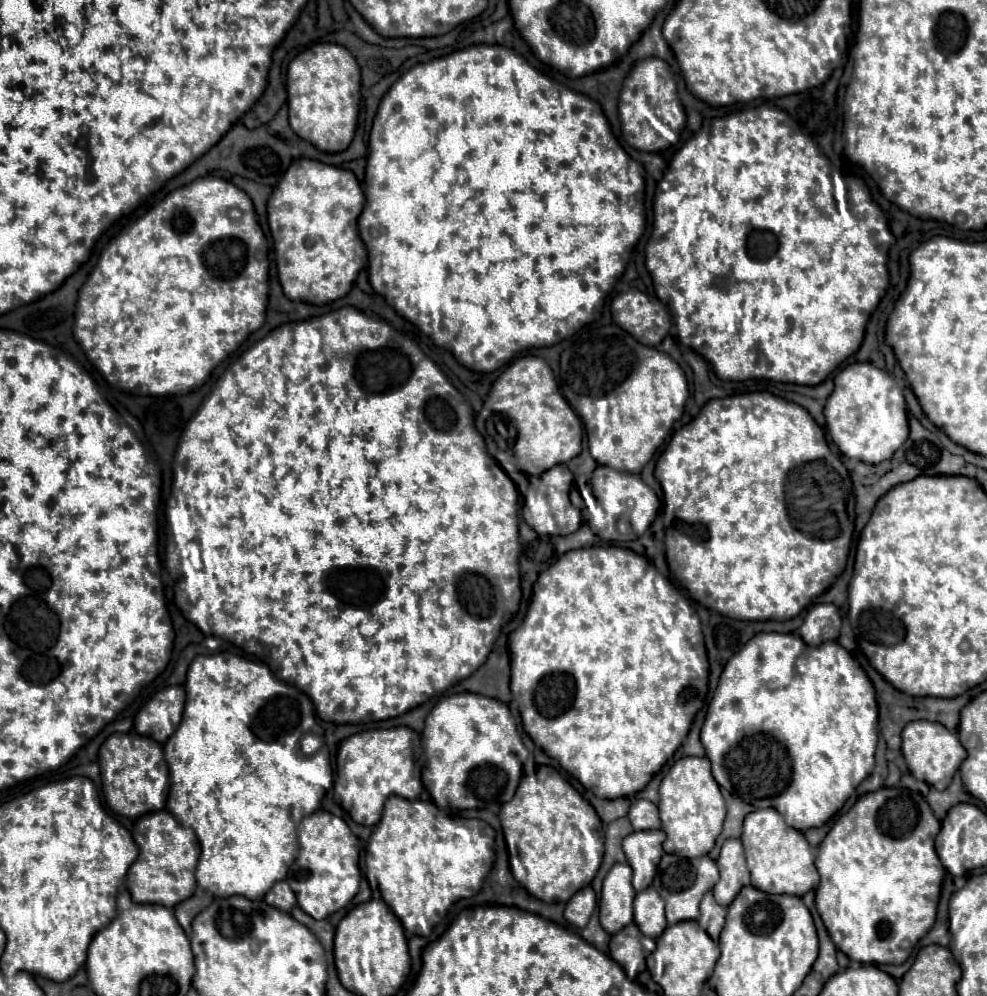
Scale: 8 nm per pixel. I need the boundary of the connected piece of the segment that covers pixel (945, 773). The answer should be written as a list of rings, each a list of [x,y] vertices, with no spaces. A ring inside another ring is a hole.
[[[916,720],[916,722],[908,722],[904,726],[902,754],[906,758],[910,774],[916,780],[922,780],[922,782],[934,786],[936,790],[944,790],[952,782],[954,772],[958,770],[958,766],[966,758],[966,750],[962,748],[958,736],[952,734],[950,730],[946,730],[942,724],[930,722],[930,720]]]

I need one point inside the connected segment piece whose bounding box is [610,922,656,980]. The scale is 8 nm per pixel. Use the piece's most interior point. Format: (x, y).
(629, 947)

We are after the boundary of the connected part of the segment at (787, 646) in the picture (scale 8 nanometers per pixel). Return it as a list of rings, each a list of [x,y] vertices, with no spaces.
[[[760,632],[752,640],[744,644],[740,652],[736,652],[724,666],[718,686],[714,690],[712,702],[708,706],[702,730],[700,730],[700,740],[706,750],[706,758],[712,762],[712,774],[714,780],[726,788],[730,794],[742,798],[744,802],[752,804],[754,808],[776,808],[786,824],[792,828],[798,828],[800,832],[822,826],[826,820],[830,820],[844,804],[846,800],[854,794],[858,784],[870,776],[874,770],[874,752],[876,752],[876,742],[878,742],[878,708],[876,708],[876,698],[874,698],[874,686],[862,666],[852,658],[850,652],[846,652],[838,642],[826,642],[820,646],[808,646],[800,636],[796,634],[778,634],[778,632]]]

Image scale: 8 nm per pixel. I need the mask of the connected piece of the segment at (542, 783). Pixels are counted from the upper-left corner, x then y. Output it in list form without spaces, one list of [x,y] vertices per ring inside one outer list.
[[[539,766],[534,774],[524,775],[516,788],[516,794],[500,810],[500,822],[504,840],[508,844],[510,868],[514,878],[542,902],[563,902],[592,882],[604,854],[604,832],[602,822],[592,808],[560,774],[550,766]]]

